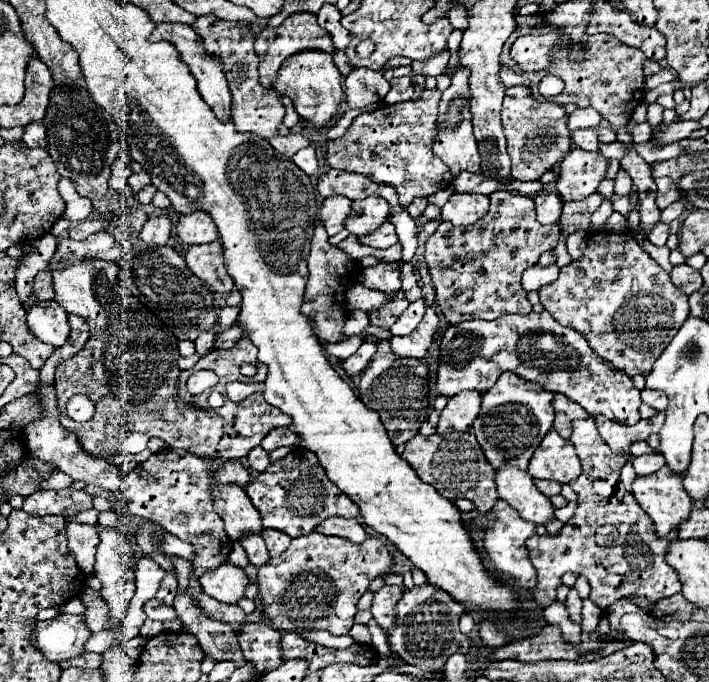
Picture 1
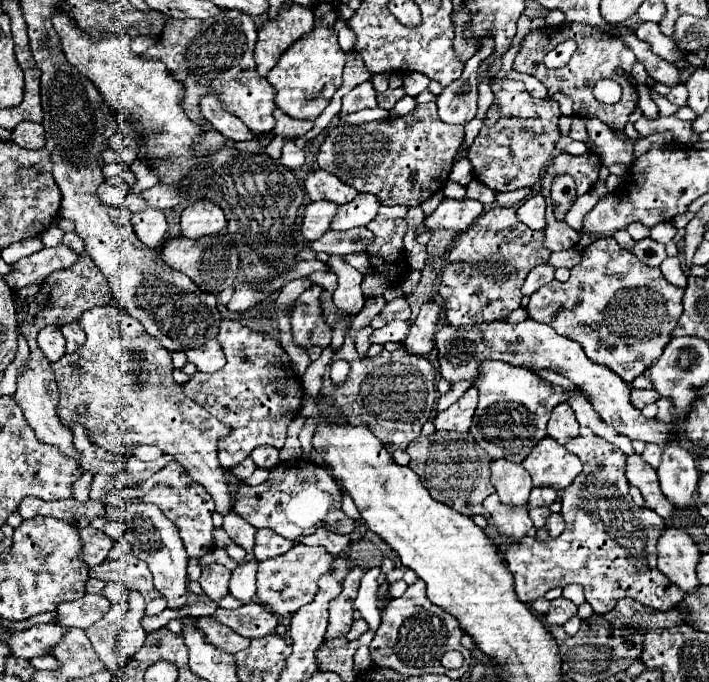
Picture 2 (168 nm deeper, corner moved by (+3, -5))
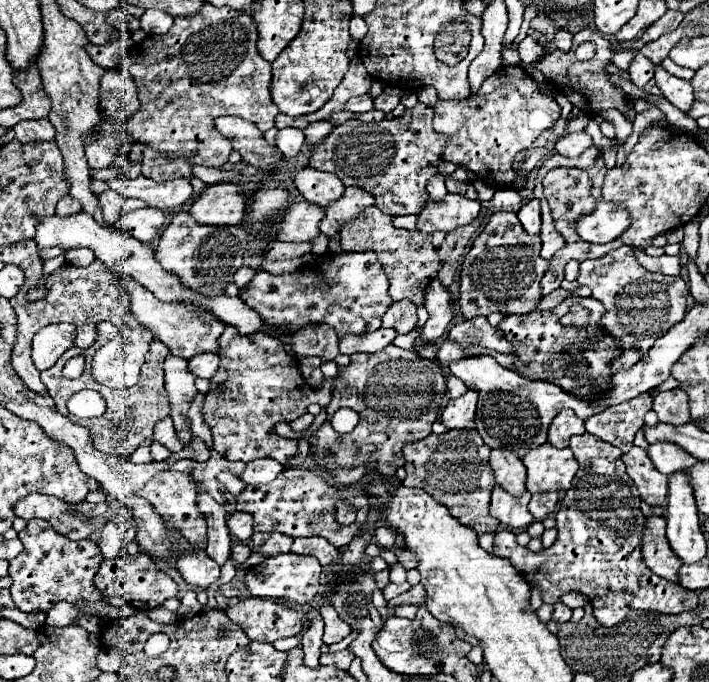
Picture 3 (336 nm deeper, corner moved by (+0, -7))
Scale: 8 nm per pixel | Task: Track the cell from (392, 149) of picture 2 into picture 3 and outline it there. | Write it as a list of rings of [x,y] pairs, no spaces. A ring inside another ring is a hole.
[[[418,103],[392,121],[364,123],[350,119],[334,127],[322,143],[314,145],[308,165],[318,171],[336,173],[346,187],[354,185],[368,191],[376,199],[374,205],[380,207],[380,211],[388,211],[388,215],[418,215],[428,199],[426,183],[438,173],[436,167],[446,143],[446,139],[432,129],[432,117],[432,107]]]

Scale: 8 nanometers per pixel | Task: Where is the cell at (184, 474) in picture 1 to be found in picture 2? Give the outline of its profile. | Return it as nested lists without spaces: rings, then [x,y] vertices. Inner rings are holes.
[[[169,461],[163,469],[159,469],[151,479],[141,483],[139,487],[123,487],[123,489],[111,489],[107,495],[101,497],[105,507],[125,507],[129,501],[145,501],[157,505],[167,519],[171,519],[185,543],[185,549],[191,559],[207,555],[211,549],[215,549],[215,539],[213,539],[213,523],[211,515],[215,511],[215,505],[205,493],[205,489],[197,483],[191,483],[191,477],[177,461]]]

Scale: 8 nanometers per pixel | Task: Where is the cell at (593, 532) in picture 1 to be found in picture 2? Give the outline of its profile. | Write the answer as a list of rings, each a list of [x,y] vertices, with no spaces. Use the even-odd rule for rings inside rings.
[[[587,427],[565,443],[565,449],[575,453],[585,465],[577,481],[573,481],[561,497],[565,531],[549,541],[525,537],[519,545],[509,545],[507,563],[515,577],[517,597],[523,603],[533,603],[557,585],[579,583],[595,613],[611,611],[623,597],[661,611],[673,609],[685,593],[657,569],[655,547],[667,525],[651,509],[633,503],[625,477],[627,455]]]

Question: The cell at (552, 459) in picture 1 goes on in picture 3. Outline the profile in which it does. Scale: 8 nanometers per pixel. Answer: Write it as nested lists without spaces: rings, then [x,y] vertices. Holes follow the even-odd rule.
[[[544,443],[528,455],[522,457],[528,479],[526,489],[530,493],[546,493],[546,491],[568,491],[576,471],[578,463],[570,449],[556,449],[550,443]]]

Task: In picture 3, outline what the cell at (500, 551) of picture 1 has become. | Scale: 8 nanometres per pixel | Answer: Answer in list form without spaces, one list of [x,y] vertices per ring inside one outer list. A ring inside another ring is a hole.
[[[496,485],[492,489],[490,515],[514,529],[526,529],[534,521],[532,513],[528,511],[528,501],[530,501],[528,491],[524,495],[514,497],[514,495],[508,495],[508,491],[504,491],[500,485]]]

